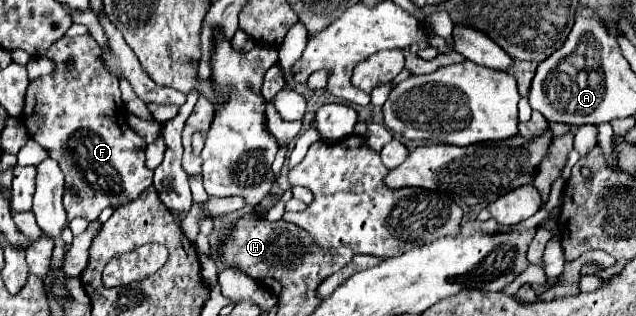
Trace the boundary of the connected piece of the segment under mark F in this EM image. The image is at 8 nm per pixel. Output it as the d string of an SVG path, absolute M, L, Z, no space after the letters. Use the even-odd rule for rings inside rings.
M83 34L77 38L63 36L49 48L49 52L57 68L53 70L53 74L29 82L21 122L37 144L41 144L43 148L53 148L49 150L51 158L55 158L61 170L65 172L65 182L73 186L73 190L77 190L77 196L69 196L69 194L63 196L63 204L65 204L69 220L77 216L95 220L103 208L107 206L117 208L119 202L127 204L129 200L137 198L139 192L151 186L153 170L145 166L145 146L147 144L139 134L135 134L129 128L125 120L125 112L123 112L125 104L121 100L119 80L101 66L101 48L91 34ZM69 58L75 60L75 68L71 72L65 72L65 60Z

